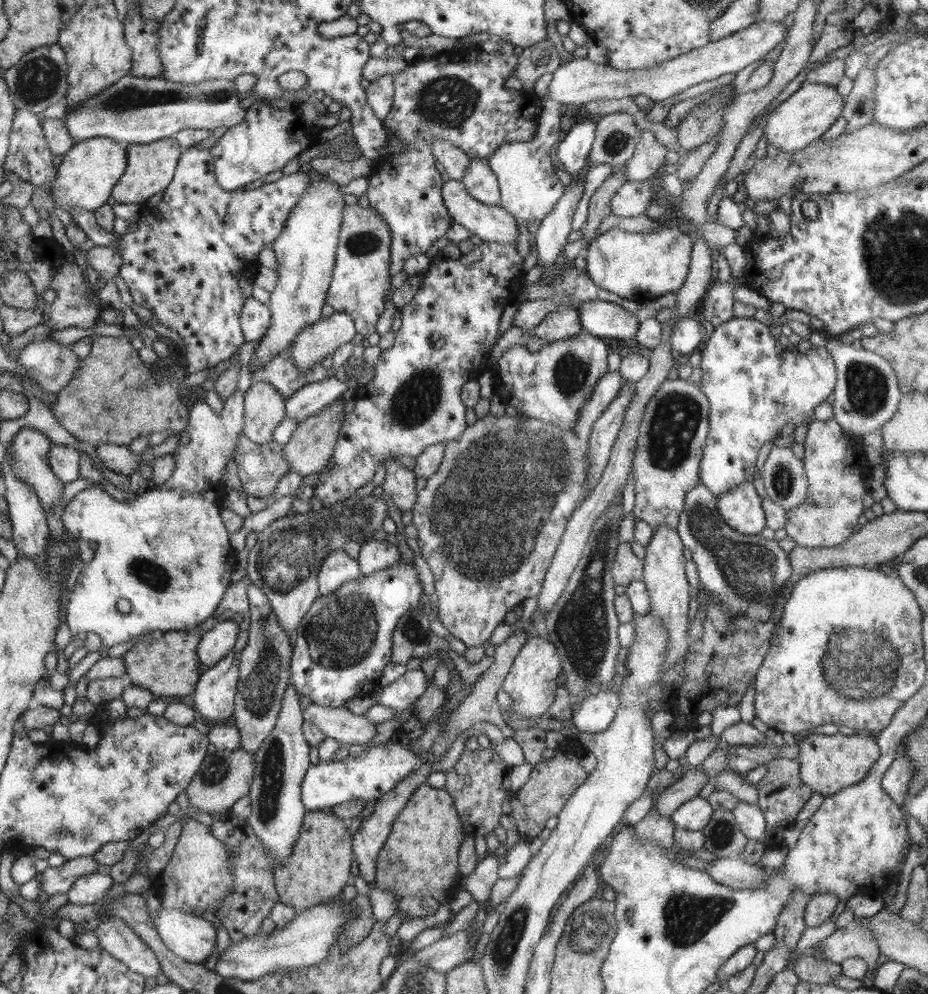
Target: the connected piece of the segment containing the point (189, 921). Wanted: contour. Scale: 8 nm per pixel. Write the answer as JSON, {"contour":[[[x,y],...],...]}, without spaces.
{"contour":[[[160,906],[156,916],[151,916],[154,920],[154,929],[158,931],[162,942],[182,960],[204,964],[206,958],[212,954],[216,944],[216,927],[208,920],[164,906]]]}

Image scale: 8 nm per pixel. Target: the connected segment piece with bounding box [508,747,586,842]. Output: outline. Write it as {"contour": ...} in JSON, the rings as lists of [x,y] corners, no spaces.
{"contour":[[[558,747],[556,753],[549,759],[533,765],[533,769],[526,782],[518,791],[512,792],[509,802],[512,807],[512,816],[516,820],[519,836],[526,842],[539,837],[545,828],[548,818],[558,816],[569,796],[586,779],[586,772],[580,766],[578,758],[570,758]]]}

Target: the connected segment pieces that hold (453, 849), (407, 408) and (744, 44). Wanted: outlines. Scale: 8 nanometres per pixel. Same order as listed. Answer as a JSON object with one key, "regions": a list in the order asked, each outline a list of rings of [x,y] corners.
{"regions":[[[[428,784],[418,786],[395,818],[388,839],[376,860],[374,884],[380,890],[395,895],[398,906],[396,914],[400,913],[405,919],[426,918],[436,914],[440,906],[449,904],[453,900],[458,893],[458,882],[460,882],[458,852],[464,837],[466,836],[462,821],[453,806],[453,796],[442,788],[434,788]]],[[[482,241],[481,244],[474,245],[472,250],[460,255],[458,262],[460,262],[464,268],[456,268],[456,260],[447,259],[441,257],[441,255],[430,258],[429,266],[426,269],[421,287],[413,296],[411,303],[399,309],[399,312],[402,314],[402,325],[401,328],[395,332],[395,343],[392,347],[381,351],[381,355],[374,368],[372,380],[363,386],[364,394],[358,394],[358,396],[362,396],[362,398],[356,398],[354,410],[352,410],[350,414],[346,414],[345,420],[342,422],[342,429],[338,436],[336,449],[334,449],[333,457],[330,460],[330,462],[334,464],[332,471],[328,472],[323,469],[322,472],[324,471],[324,474],[313,488],[314,496],[320,499],[323,507],[332,507],[334,503],[352,497],[358,488],[362,488],[368,481],[372,480],[376,462],[383,462],[389,458],[397,459],[400,456],[413,456],[417,458],[426,447],[457,440],[466,431],[467,424],[465,414],[467,409],[462,403],[462,386],[464,386],[465,382],[478,379],[488,367],[488,358],[490,357],[492,346],[494,346],[498,336],[498,326],[504,308],[516,302],[519,298],[521,289],[524,287],[523,281],[527,272],[522,267],[523,258],[520,257],[516,247],[514,245],[503,245],[497,242]]],[[[757,22],[731,36],[710,41],[706,46],[681,54],[669,61],[661,62],[651,69],[618,70],[609,64],[598,64],[586,58],[573,58],[562,63],[554,72],[548,89],[548,99],[562,106],[581,106],[601,98],[626,98],[638,94],[648,96],[654,102],[666,100],[674,94],[684,92],[690,86],[704,80],[716,80],[722,74],[737,73],[748,64],[764,58],[786,37],[783,22]]]]}

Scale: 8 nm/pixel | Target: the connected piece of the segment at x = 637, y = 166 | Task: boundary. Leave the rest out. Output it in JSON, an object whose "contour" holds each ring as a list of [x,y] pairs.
{"contour":[[[640,129],[632,159],[624,164],[625,183],[648,181],[654,173],[661,173],[666,163],[667,147],[656,140],[653,132]]]}

